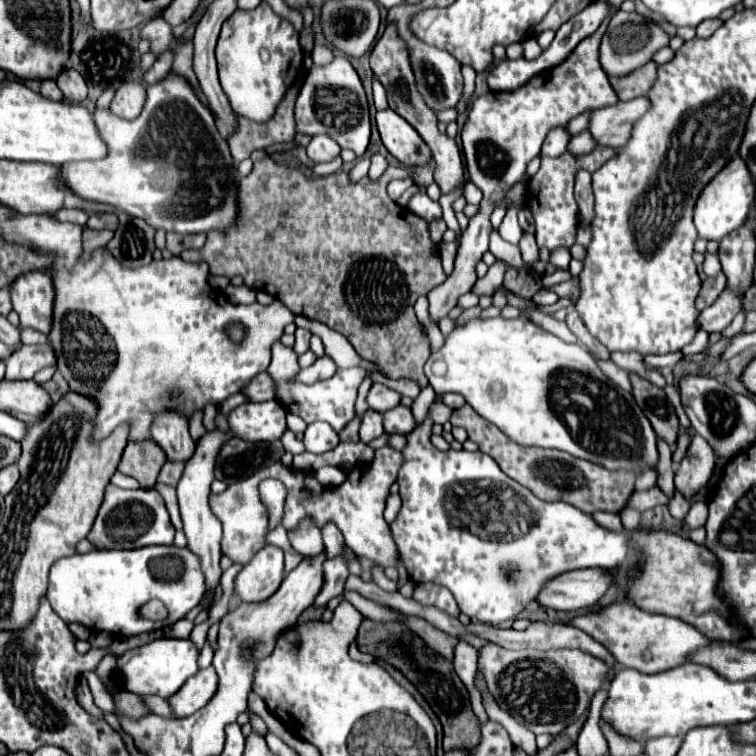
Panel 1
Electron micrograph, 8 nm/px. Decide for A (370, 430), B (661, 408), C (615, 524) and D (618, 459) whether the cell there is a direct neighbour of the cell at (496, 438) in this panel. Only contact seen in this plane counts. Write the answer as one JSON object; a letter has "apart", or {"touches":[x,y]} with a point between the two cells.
{"A":"apart","B":"apart","C":{"touches":[606,511]},"D":{"touches":[547,448]}}

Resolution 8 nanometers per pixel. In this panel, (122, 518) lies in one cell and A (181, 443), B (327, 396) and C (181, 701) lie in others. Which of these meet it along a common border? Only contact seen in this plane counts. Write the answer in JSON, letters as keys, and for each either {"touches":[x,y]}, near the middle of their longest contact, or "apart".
{"A":"apart","B":"apart","C":"apart"}

